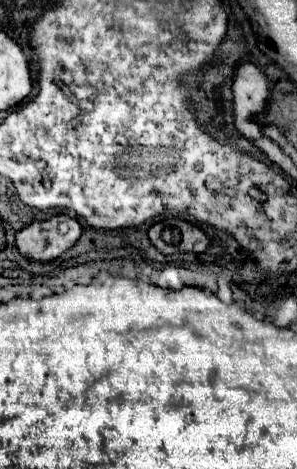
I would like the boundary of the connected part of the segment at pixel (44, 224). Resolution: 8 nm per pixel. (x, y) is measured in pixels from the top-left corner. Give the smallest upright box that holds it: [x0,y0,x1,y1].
[16,214,82,262]

